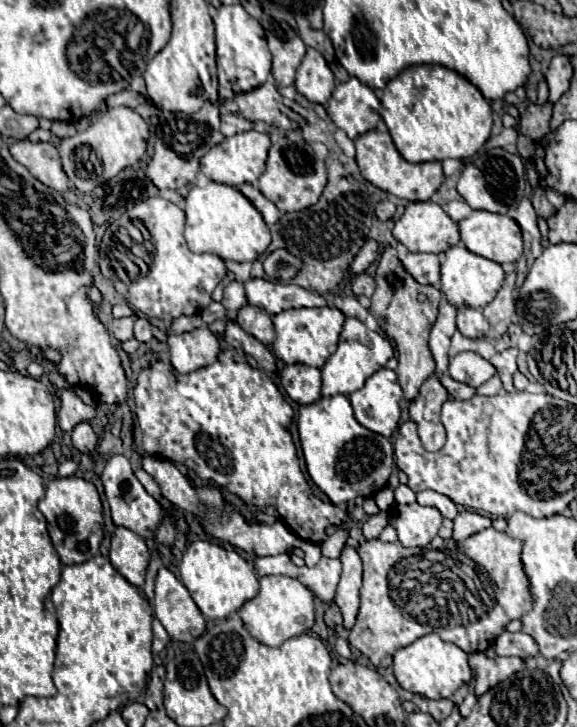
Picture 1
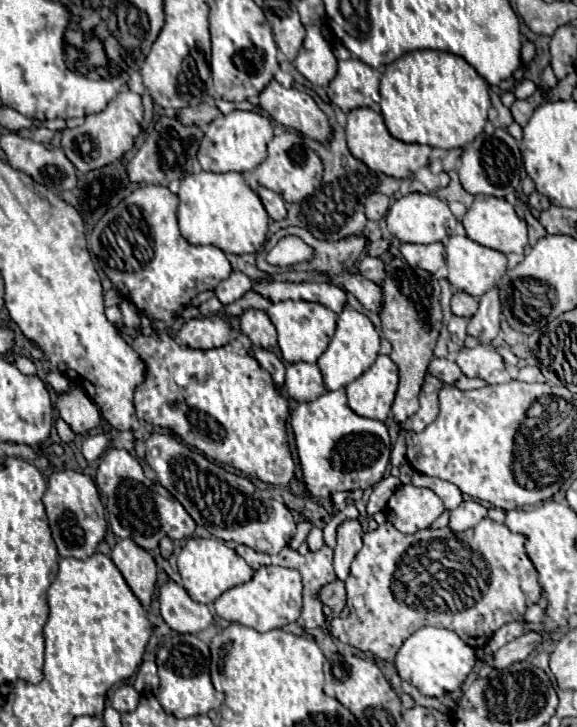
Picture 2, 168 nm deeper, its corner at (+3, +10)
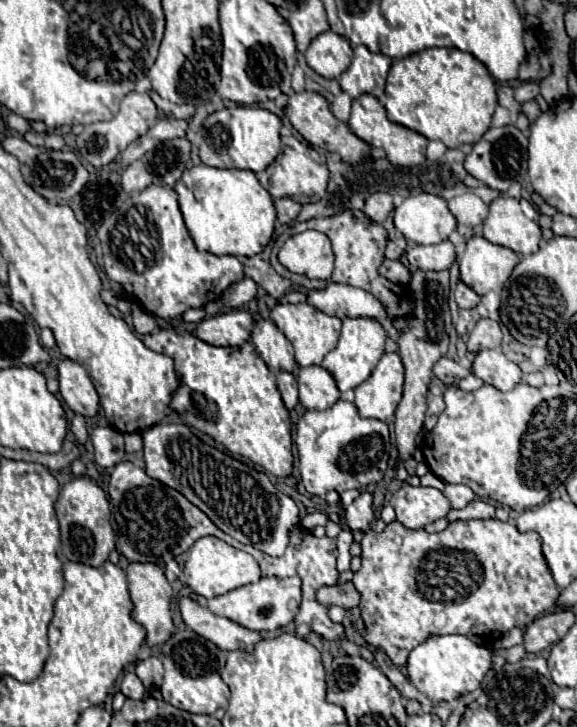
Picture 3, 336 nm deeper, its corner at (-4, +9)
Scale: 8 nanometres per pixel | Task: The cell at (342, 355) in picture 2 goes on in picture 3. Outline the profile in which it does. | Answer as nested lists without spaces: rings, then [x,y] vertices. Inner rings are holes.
[[[347,317],[347,319],[343,319],[339,345],[331,353],[327,353],[323,363],[321,363],[335,377],[335,383],[337,383],[341,393],[355,389],[357,385],[361,385],[363,381],[369,379],[371,371],[375,369],[375,365],[379,363],[379,359],[383,355],[385,339],[387,339],[387,333],[377,319],[369,319],[369,317],[355,317],[355,319]]]

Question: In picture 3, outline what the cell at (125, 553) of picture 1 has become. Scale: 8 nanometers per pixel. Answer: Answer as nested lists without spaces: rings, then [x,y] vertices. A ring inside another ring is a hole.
[[[129,563],[127,569],[127,581],[129,581],[129,593],[133,599],[133,617],[137,623],[141,623],[147,631],[147,641],[145,645],[161,645],[169,639],[171,631],[173,631],[173,621],[171,621],[171,595],[173,589],[165,577],[165,573],[155,565],[155,563]]]

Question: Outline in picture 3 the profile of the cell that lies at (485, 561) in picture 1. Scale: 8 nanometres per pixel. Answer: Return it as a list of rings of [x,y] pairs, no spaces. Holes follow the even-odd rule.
[[[499,519],[455,521],[441,533],[429,535],[427,531],[407,529],[399,521],[393,521],[385,531],[367,531],[361,541],[361,569],[353,575],[353,585],[361,595],[361,637],[389,655],[389,659],[403,667],[413,647],[425,641],[427,635],[459,633],[469,637],[477,645],[493,645],[499,637],[513,629],[525,629],[541,613],[551,611],[559,589],[541,553],[541,539],[535,531],[519,533],[515,525]]]

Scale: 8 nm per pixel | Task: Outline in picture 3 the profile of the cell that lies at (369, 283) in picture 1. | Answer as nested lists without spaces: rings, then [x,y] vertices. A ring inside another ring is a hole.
[[[385,259],[379,267],[379,273],[389,279],[391,283],[399,283],[399,285],[407,285],[411,279],[411,273],[407,271],[407,267],[401,261],[389,261]]]

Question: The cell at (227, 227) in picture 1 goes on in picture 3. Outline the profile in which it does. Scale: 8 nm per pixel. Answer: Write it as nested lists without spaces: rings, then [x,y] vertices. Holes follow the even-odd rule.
[[[199,165],[183,173],[183,177],[175,183],[175,191],[179,195],[183,221],[199,251],[253,257],[271,241],[275,225],[273,199],[261,187],[253,171]]]

